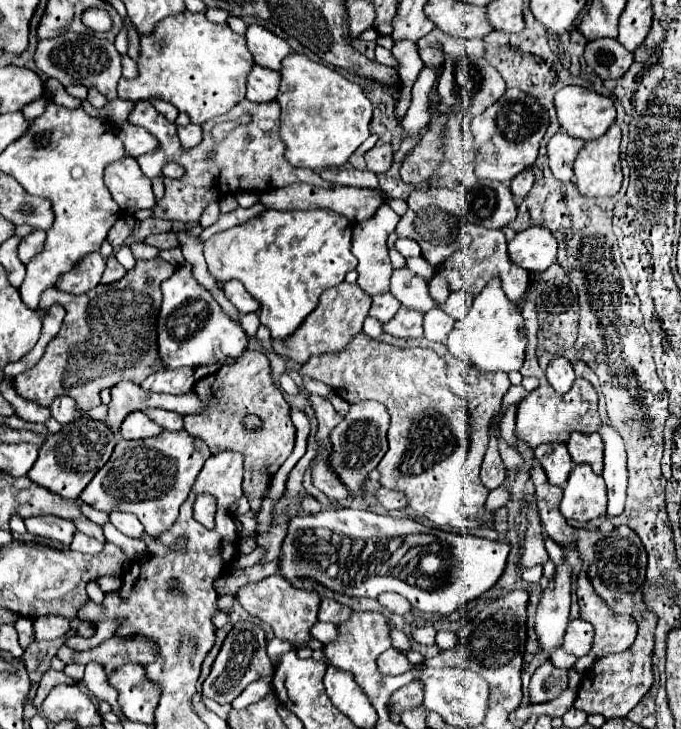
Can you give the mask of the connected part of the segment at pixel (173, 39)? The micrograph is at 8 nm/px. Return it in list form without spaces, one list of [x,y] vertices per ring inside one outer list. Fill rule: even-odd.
[[[184,11],[178,17],[160,21],[152,35],[142,37],[140,45],[140,75],[136,79],[120,79],[120,99],[140,101],[160,97],[186,113],[192,123],[202,125],[212,117],[224,115],[246,95],[246,77],[254,61],[246,49],[246,39],[228,25],[212,23],[202,13]]]

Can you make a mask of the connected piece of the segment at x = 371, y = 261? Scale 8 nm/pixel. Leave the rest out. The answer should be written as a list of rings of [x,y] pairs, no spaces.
[[[382,203],[378,207],[378,211],[374,213],[374,217],[366,219],[366,221],[360,221],[354,225],[354,235],[352,235],[352,253],[356,255],[358,259],[358,285],[370,295],[380,295],[380,293],[386,293],[390,291],[390,275],[392,275],[392,263],[390,263],[390,257],[388,257],[388,247],[386,247],[386,239],[388,235],[394,231],[396,223],[400,221],[400,217],[390,209],[388,203]]]

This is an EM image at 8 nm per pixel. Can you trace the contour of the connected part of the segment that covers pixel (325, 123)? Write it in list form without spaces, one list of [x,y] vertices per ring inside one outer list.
[[[290,53],[282,63],[282,83],[278,91],[282,107],[280,135],[286,143],[286,159],[294,167],[340,167],[368,139],[372,103],[360,85],[348,81],[328,65],[310,61],[306,55]]]

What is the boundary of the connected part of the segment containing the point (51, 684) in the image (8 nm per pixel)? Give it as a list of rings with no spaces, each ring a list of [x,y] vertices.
[[[50,669],[50,671],[46,671],[44,673],[44,677],[42,677],[42,681],[40,681],[40,687],[38,687],[38,691],[36,691],[36,697],[34,697],[34,707],[42,707],[42,701],[46,699],[46,695],[50,693],[50,689],[54,689],[56,685],[68,685],[68,683],[76,683],[72,677],[68,677],[68,675],[64,675],[64,673],[58,673],[58,671],[54,671],[54,669]]]

